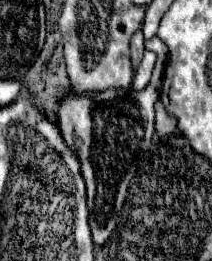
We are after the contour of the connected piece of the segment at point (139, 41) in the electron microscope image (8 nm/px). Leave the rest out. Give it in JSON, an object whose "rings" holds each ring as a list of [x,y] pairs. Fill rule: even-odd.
{"rings":[[[139,29],[133,35],[133,39],[131,39],[131,63],[133,63],[133,69],[139,69],[141,59],[143,59],[143,53],[145,53],[145,45],[143,45],[143,33]]]}

